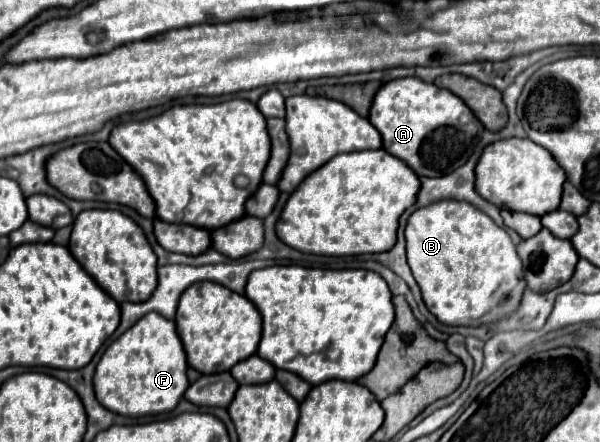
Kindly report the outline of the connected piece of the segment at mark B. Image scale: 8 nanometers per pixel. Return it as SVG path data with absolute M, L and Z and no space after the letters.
M434 201L408 217L406 229L406 255L422 297L432 315L444 325L484 325L512 315L518 309L522 291L526 289L522 261L510 235L498 227L486 213L480 213L466 201Z

